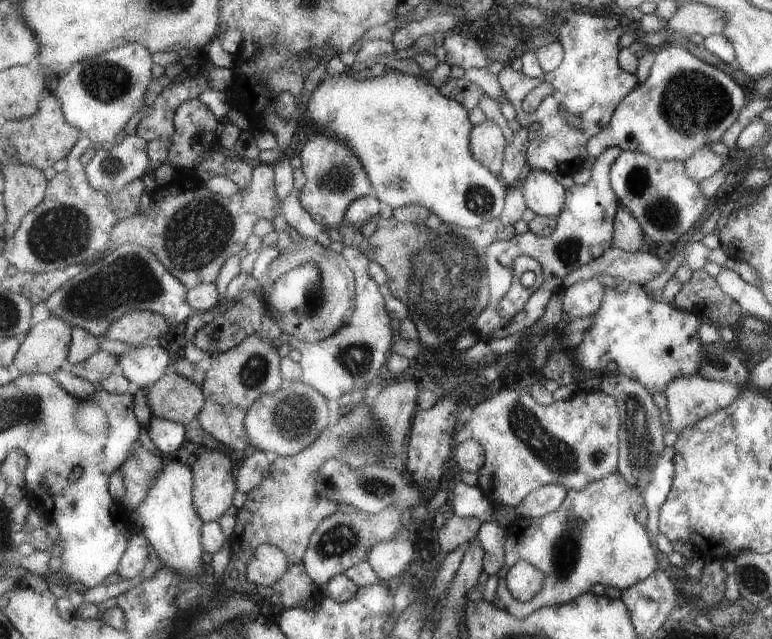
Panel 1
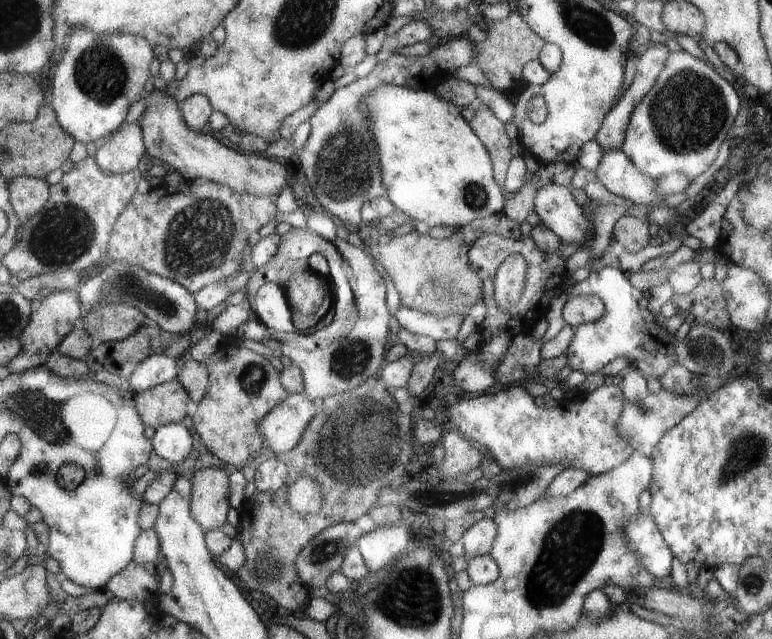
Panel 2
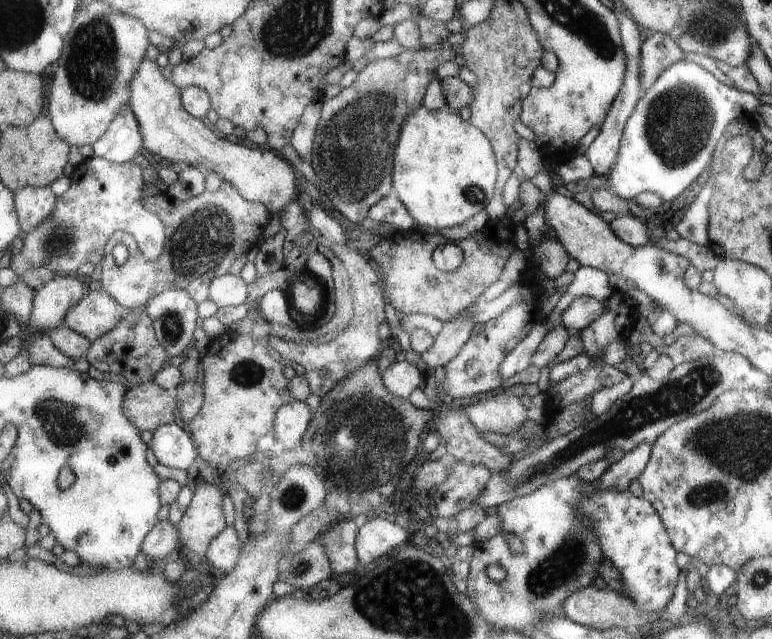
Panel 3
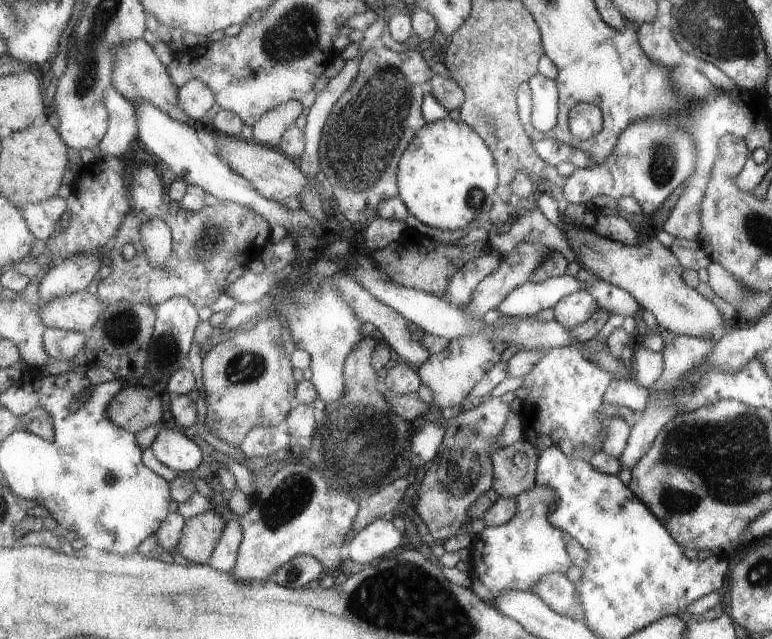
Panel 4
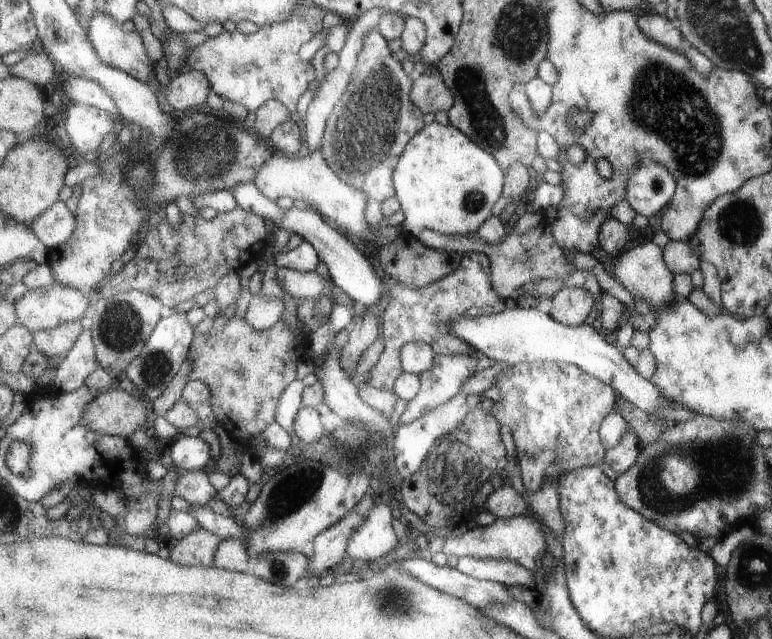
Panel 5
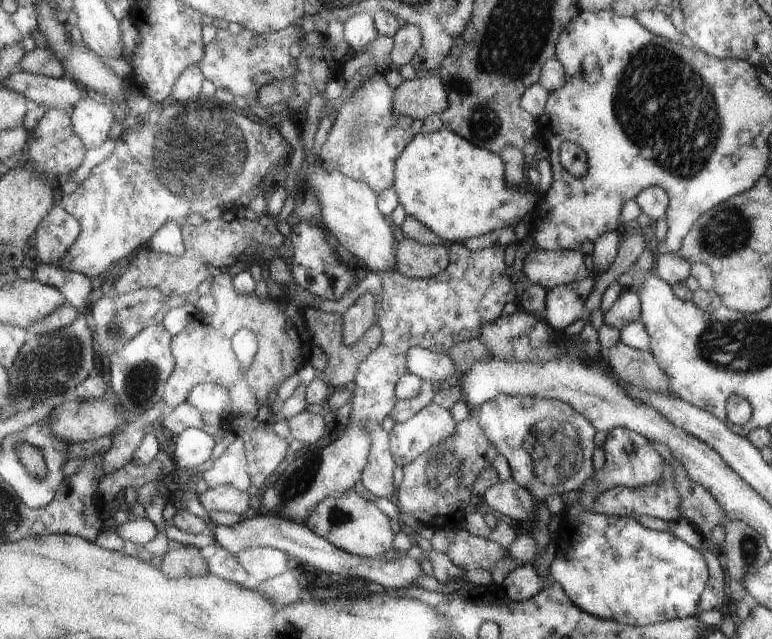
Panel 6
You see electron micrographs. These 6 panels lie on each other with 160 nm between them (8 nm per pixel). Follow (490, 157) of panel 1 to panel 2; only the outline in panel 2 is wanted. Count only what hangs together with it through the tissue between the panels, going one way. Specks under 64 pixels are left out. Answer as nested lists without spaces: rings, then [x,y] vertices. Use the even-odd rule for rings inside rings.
[[[477,102],[474,106],[475,116],[470,125],[486,144],[495,165],[495,178],[502,186],[506,183],[506,176],[512,161],[509,146],[511,138],[507,134],[505,123],[495,114],[495,111],[485,102]]]

